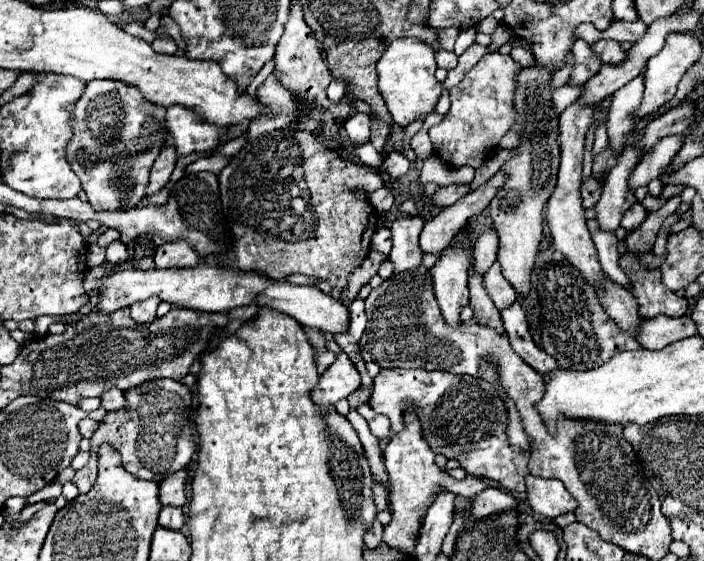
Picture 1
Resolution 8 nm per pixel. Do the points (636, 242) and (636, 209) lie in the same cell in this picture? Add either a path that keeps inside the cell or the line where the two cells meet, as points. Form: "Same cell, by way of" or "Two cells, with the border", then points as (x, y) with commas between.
Two cells, with the border (629, 232), (635, 231), (635, 228), (640, 227), (640, 225), (644, 223), (647, 217), (647, 212)

